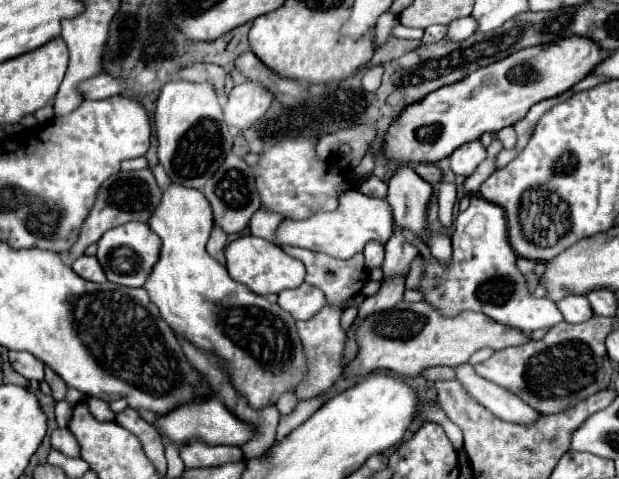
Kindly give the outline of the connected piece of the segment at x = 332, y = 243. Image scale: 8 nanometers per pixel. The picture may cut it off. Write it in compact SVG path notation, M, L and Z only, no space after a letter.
M349 189L339 195L339 207L335 211L317 211L309 219L283 219L275 231L277 245L293 245L311 251L323 251L339 259L349 259L363 251L365 243L375 239L387 243L393 233L393 215L385 199L367 197L357 189Z

